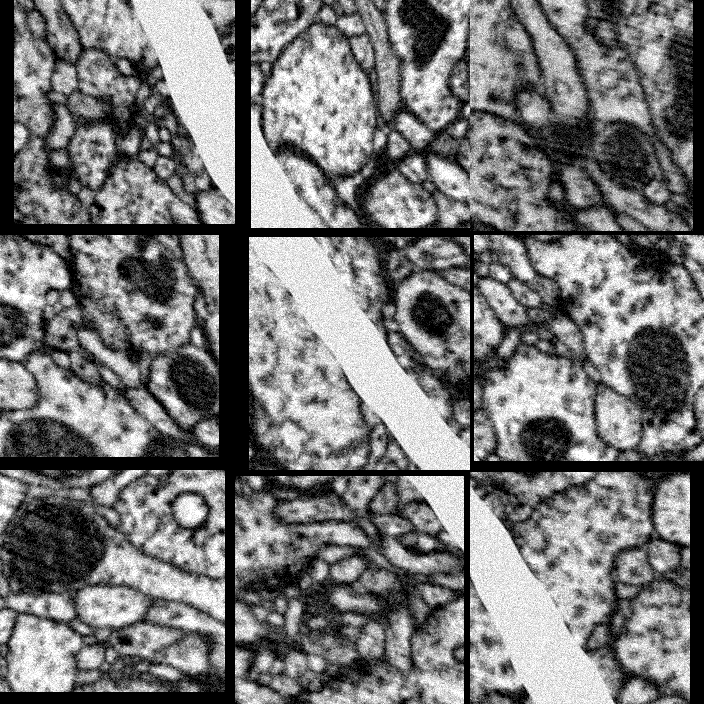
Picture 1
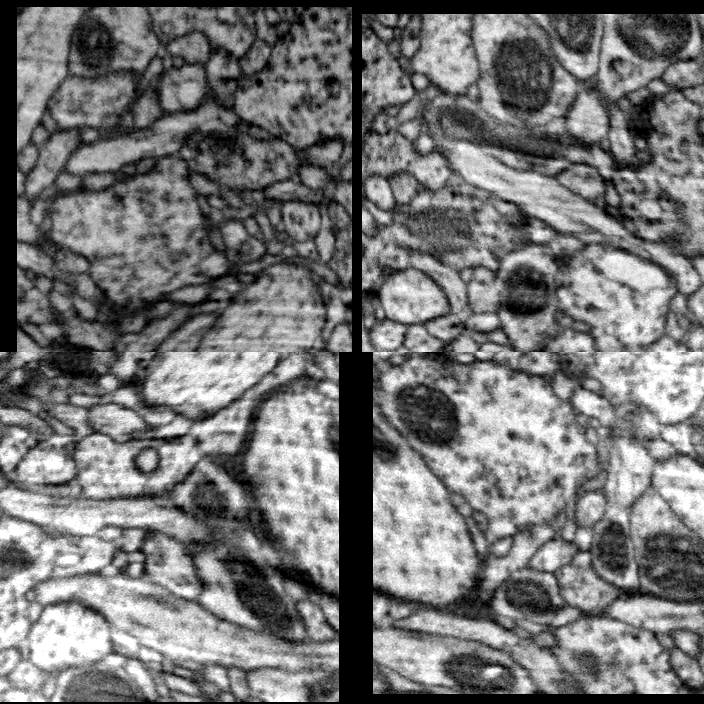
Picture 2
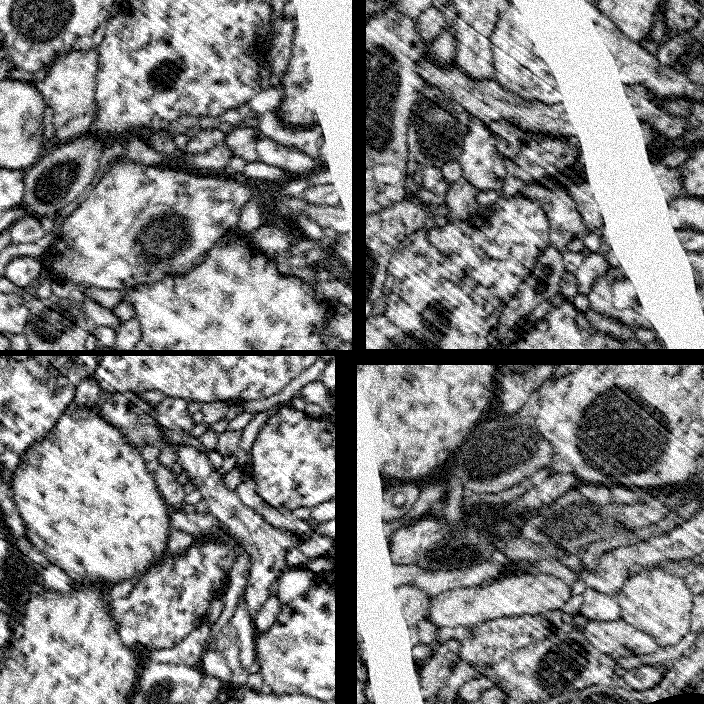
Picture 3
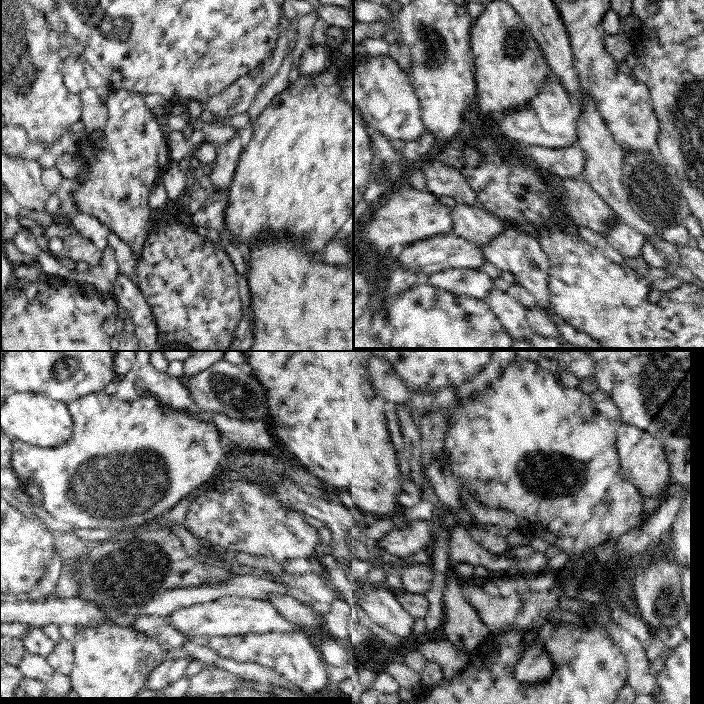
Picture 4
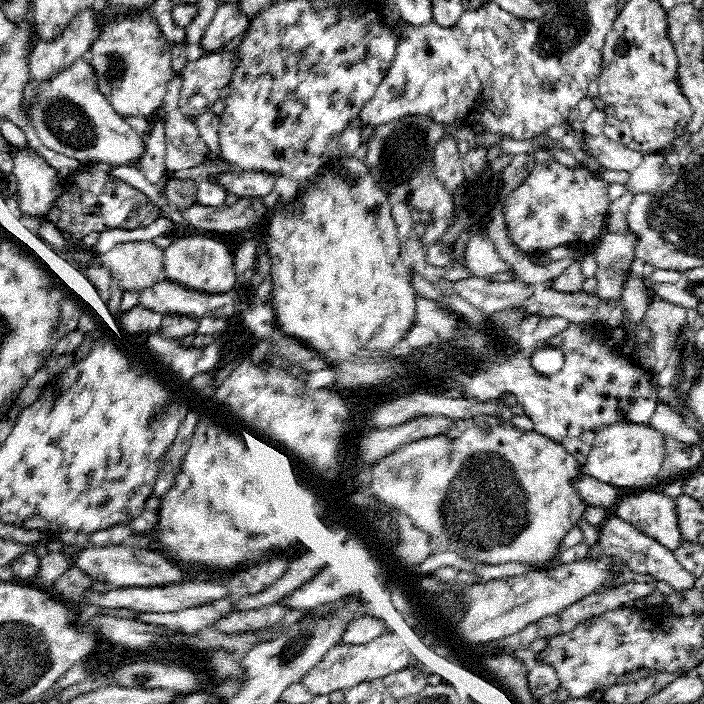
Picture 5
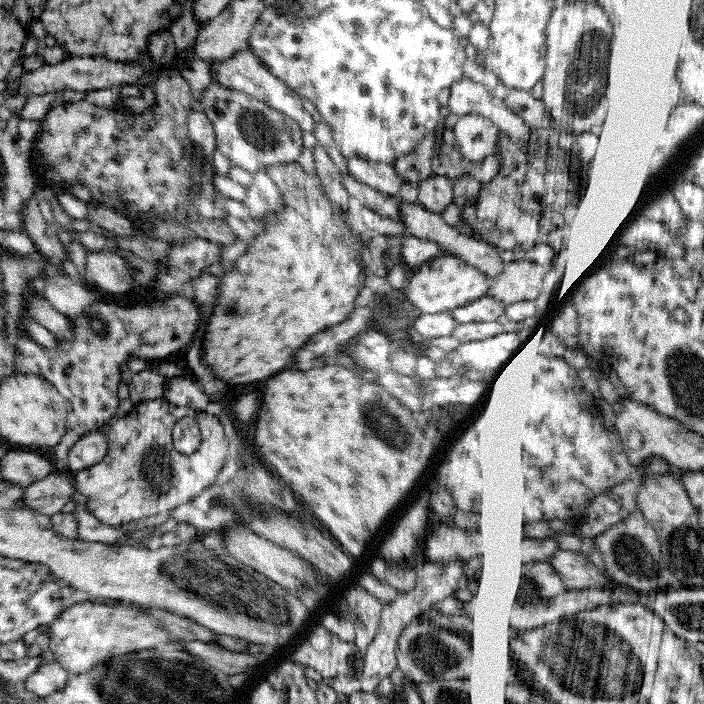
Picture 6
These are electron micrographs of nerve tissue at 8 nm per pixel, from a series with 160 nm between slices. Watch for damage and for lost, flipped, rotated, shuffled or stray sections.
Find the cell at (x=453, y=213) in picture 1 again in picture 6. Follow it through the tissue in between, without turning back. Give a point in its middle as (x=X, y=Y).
(x=520, y=282)

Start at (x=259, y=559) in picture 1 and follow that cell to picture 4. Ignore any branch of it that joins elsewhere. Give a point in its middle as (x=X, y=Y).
(x=251, y=521)

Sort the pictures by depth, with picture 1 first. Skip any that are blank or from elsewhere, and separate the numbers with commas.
1, 4, 3, 5, 6, 2

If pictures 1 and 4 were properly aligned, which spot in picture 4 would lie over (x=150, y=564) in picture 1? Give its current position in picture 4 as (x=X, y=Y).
(x=222, y=573)

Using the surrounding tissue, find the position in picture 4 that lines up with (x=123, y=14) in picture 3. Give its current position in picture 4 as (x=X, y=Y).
(x=597, y=404)

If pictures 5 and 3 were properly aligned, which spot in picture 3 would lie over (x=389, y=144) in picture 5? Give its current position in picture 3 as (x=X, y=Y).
(x=122, y=416)

